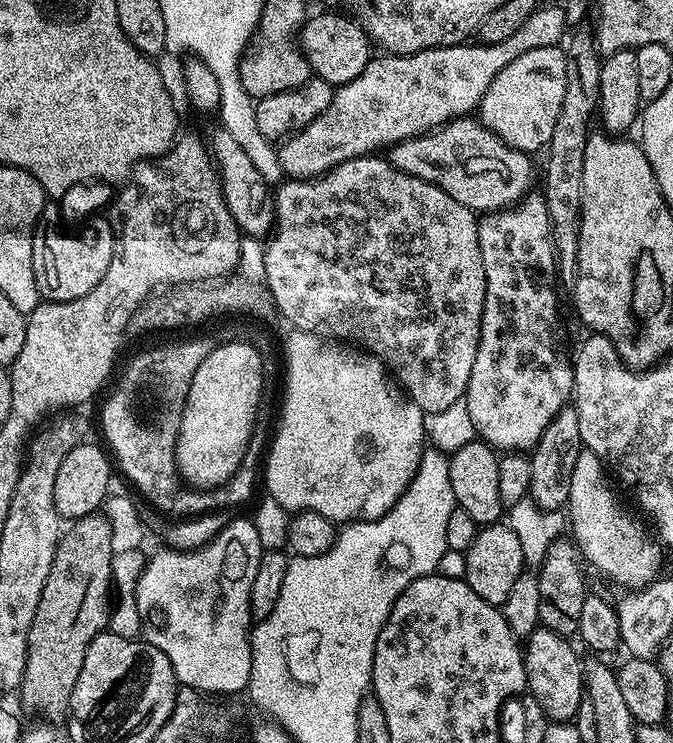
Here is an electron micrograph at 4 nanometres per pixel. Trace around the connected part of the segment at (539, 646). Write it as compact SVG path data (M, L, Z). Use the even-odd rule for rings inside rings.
M540 626L526 637L523 645L524 669L528 679L526 688L542 706L544 715L552 722L575 721L578 706L586 698L584 692L584 664L578 653L572 649L573 641L559 636Z

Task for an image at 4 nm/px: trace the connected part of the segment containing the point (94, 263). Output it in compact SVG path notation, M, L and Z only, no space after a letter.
M56 202L45 203L44 213L36 231L32 234L34 246L34 278L45 301L73 300L82 298L102 282L116 250L116 238L111 219L96 214L84 220L79 230L63 232L60 206Z

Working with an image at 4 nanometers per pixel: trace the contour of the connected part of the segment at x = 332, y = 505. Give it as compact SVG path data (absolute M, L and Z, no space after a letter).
M314 332L289 333L284 350L282 346L283 359L288 359L284 413L281 416L279 413L280 429L276 428L271 437L266 452L268 469L262 472L263 482L268 483L267 495L273 496L289 513L322 514L322 518L340 526L358 520L378 520L398 502L418 470L426 447L425 412L371 352Z

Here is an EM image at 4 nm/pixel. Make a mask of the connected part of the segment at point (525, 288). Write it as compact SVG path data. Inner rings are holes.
M529 194L511 208L481 215L478 246L486 270L486 302L482 310L478 354L474 358L474 370L470 370L470 382L464 391L463 402L479 439L504 454L523 453L535 448L546 426L550 426L552 419L574 396L570 356L560 349L561 289L558 287L550 214L544 196Z

